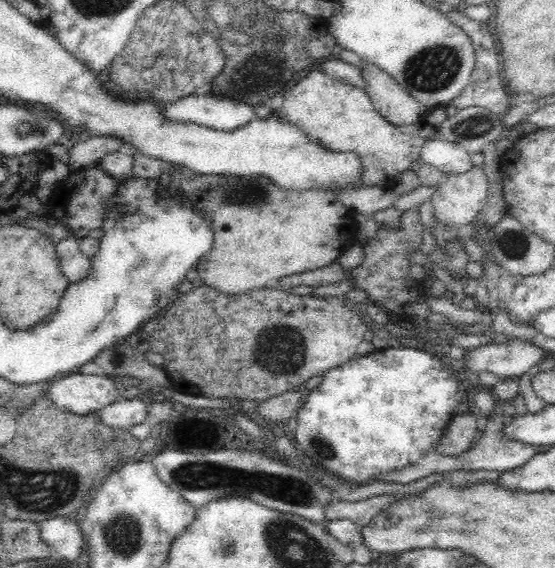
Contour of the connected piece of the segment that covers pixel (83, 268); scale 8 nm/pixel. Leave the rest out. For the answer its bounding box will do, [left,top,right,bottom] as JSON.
[55,236,91,283]

